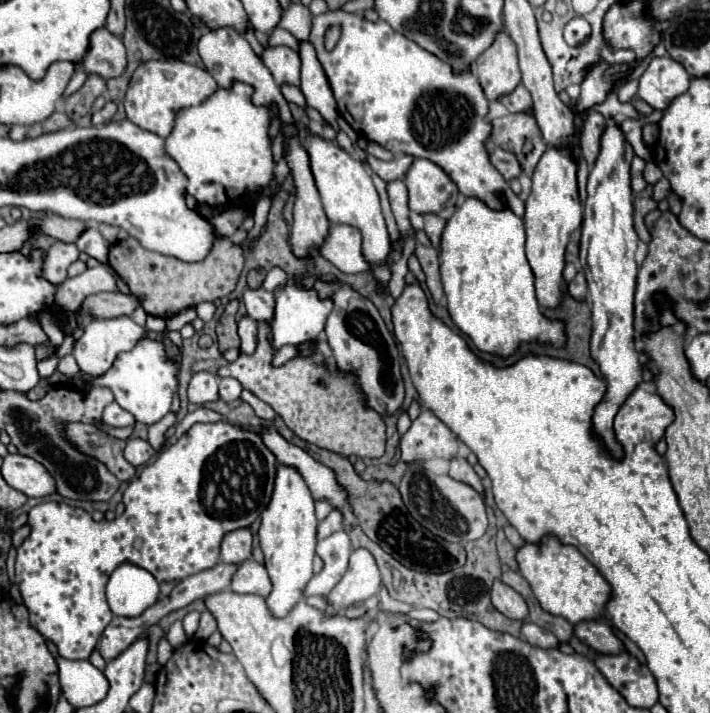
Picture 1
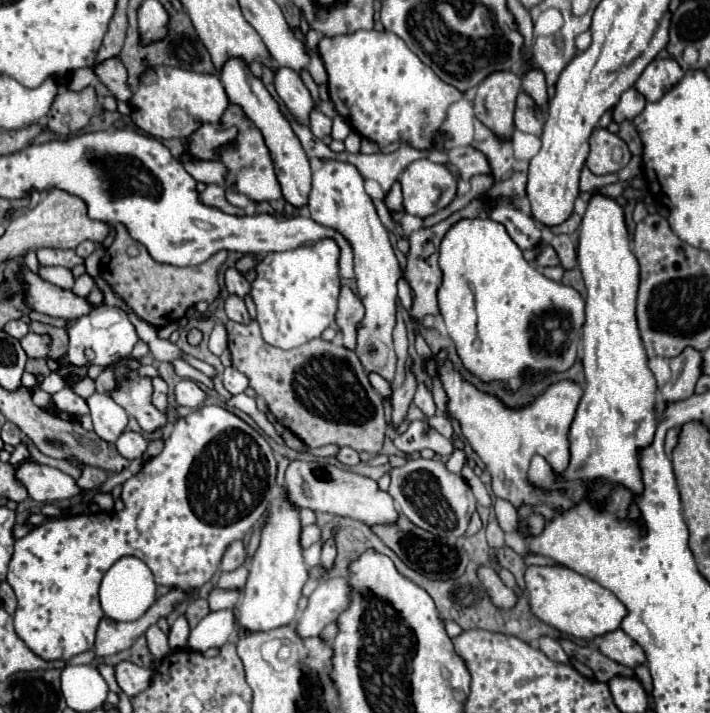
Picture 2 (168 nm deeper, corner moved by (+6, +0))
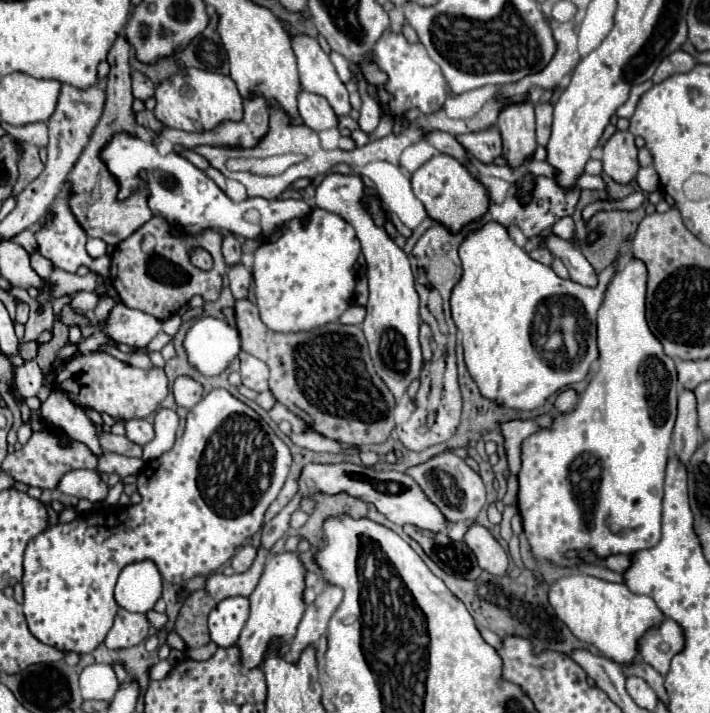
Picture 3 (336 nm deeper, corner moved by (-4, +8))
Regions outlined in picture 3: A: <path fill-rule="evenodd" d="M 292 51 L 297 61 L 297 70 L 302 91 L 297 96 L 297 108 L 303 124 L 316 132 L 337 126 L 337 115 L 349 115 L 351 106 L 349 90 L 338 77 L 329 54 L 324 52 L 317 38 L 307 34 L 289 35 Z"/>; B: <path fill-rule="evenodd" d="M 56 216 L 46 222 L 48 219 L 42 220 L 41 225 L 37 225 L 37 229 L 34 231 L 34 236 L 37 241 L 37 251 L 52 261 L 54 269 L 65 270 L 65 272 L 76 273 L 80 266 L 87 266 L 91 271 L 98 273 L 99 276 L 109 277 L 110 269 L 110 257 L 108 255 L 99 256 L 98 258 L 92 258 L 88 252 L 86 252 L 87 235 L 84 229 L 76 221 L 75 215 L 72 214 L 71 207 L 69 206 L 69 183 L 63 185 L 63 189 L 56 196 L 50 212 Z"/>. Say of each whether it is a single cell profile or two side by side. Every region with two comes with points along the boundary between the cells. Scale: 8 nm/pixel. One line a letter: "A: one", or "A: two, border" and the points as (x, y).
A: two, border (303, 90), (306, 89), (322, 96), (336, 115)
B: one

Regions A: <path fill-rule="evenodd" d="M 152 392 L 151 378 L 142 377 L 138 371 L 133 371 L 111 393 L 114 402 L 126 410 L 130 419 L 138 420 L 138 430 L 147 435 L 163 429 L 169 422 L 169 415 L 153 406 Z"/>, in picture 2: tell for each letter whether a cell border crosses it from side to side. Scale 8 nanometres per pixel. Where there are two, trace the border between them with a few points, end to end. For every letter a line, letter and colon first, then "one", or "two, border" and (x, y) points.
A: one

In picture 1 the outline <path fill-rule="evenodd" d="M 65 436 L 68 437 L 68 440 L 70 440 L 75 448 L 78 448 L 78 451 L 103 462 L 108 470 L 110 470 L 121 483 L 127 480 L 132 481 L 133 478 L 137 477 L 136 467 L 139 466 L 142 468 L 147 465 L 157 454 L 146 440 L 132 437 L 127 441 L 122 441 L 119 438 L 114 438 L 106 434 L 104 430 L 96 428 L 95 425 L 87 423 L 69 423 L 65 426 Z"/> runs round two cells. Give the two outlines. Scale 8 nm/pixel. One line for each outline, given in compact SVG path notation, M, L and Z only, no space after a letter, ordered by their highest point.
M80 422L65 426L65 436L78 451L103 462L121 483L137 477L136 467L124 458L126 441L106 434L95 425Z
M138 437L129 438L126 441L126 447L124 447L124 458L134 467L142 468L147 465L157 454L148 443L148 441Z

